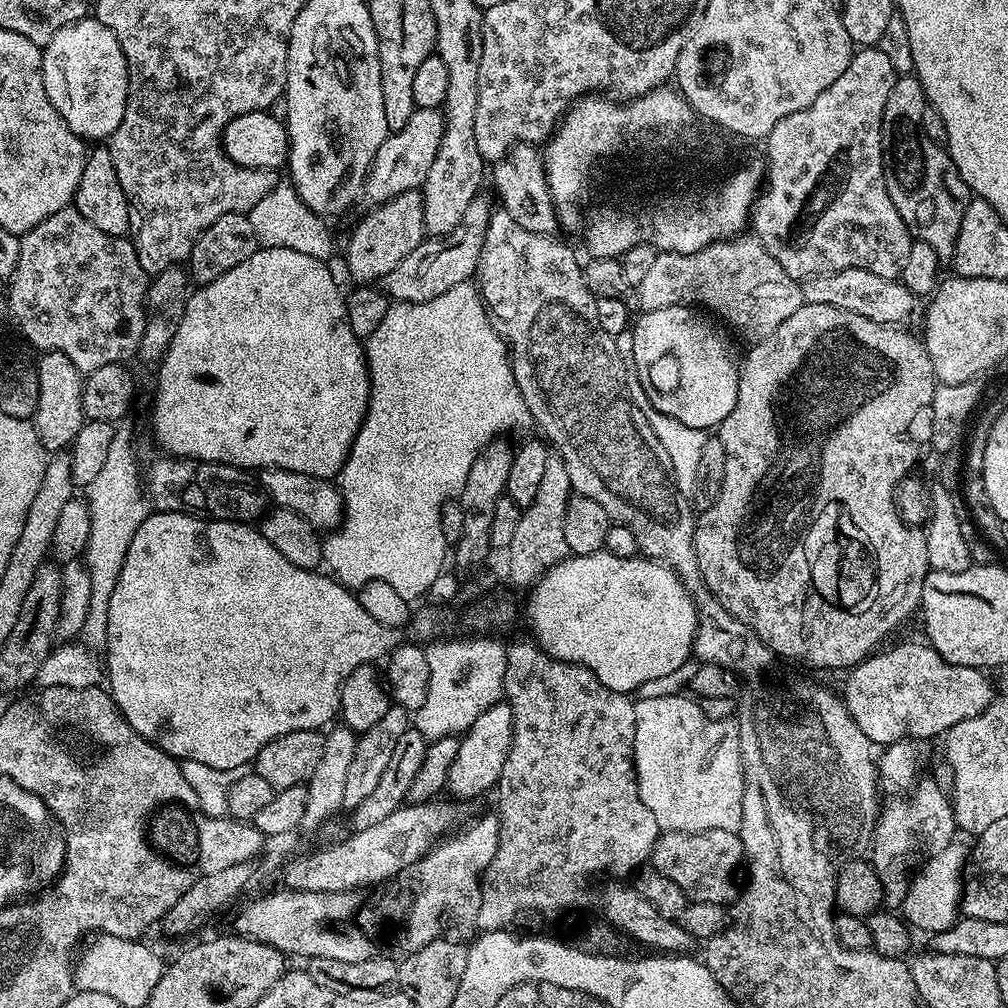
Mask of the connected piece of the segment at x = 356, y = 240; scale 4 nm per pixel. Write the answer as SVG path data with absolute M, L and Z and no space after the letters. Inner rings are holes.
M419 191L403 192L394 198L390 198L384 204L375 205L360 220L360 225L352 232L352 237L348 240L348 249L344 252L344 260L348 263L348 272L356 279L355 283L360 286L368 286L373 282L383 281L386 274L390 274L390 270L394 270L394 266L398 266L398 262L402 262L402 258L406 258L406 254L410 254L410 250L414 250L423 244L426 239L424 231L424 219L422 218L422 206L424 205L423 195Z

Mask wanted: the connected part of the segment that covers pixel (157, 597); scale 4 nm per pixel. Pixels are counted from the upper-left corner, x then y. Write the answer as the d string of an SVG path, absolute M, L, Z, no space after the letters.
M153 511L152 515L146 518L146 522L142 522L142 526L138 526L134 539L130 541L130 550L126 550L126 562L122 562L122 574L118 574L118 586L114 586L114 594L110 594L110 614L108 615L108 625L106 626L106 638L108 639L106 649L106 657L108 656L108 664L106 660L106 688L112 697L112 701L126 718L128 725L139 736L151 740L153 744L158 745L166 754L175 756L181 762L193 760L194 762L202 762L205 766L216 767L218 770L230 770L234 766L242 766L243 763L252 764L256 759L258 750L262 750L262 746L266 746L286 734L297 732L298 730L320 730L323 729L323 724L330 723L332 719L335 721L340 711L342 682L350 674L350 670L354 670L363 664L372 664L377 662L376 660L381 659L380 661L383 661L402 643L402 632L401 629L387 628L378 622L374 622L374 618L370 618L370 614L366 614L366 610L362 610L357 593L345 588L339 580L331 575L325 574L320 570L302 570L298 566L294 566L294 562L286 562L286 558L282 558L282 554L278 554L278 550L274 550L274 546L270 546L270 542L266 542L263 534L253 527L251 523L239 520L206 520L198 516L188 516L184 512Z

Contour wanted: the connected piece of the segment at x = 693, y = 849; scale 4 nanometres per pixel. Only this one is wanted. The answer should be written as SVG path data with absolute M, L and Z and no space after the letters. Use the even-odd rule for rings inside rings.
M730 830L705 832L665 831L652 847L651 867L662 873L684 891L689 901L728 906L738 895L736 867L744 860L744 847L739 835Z

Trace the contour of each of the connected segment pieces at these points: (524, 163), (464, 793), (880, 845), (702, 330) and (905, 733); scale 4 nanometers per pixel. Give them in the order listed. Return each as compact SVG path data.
M516 144L511 148L501 160L495 161L490 168L490 184L496 187L496 192L500 195L503 211L510 214L510 218L514 218L514 222L518 222L518 226L522 226L522 230L530 230L534 234L542 234L543 236L552 236L558 228L556 218L556 205L552 203L552 195L548 186L548 179L544 174L544 162L542 152L539 147L533 144Z
M507 702L491 704L472 724L467 732L459 737L458 755L450 766L447 791L453 792L460 800L472 800L483 792L488 792L500 783L502 766L506 766L506 754L512 745L512 708Z
M923 780L911 789L908 795L912 796L893 799L896 800L893 804L879 809L876 829L872 832L870 863L884 887L884 904L892 910L903 905L908 881L916 869L934 854L942 854L946 846L954 843L952 835L958 832L949 793L945 789L943 792L934 781Z
M687 304L666 306L653 312L640 312L637 317L630 328L630 364L634 369L635 379L637 376L644 387L645 398L653 404L651 407L691 428L715 429L724 421L726 414L734 410L734 402L738 398L740 364L738 356L736 360L735 354L732 353L727 338L707 320L709 317L703 311Z
M927 642L896 644L885 652L880 651L873 651L867 660L860 661L845 675L848 677L844 680L842 691L842 699L850 718L854 718L858 730L862 730L862 734L866 734L873 745L887 746L900 740L921 742L931 736L943 737L954 726L958 726L958 722L966 722L966 718L982 714L982 710L986 710L986 706L993 702L994 688L992 692L987 671L946 662Z

